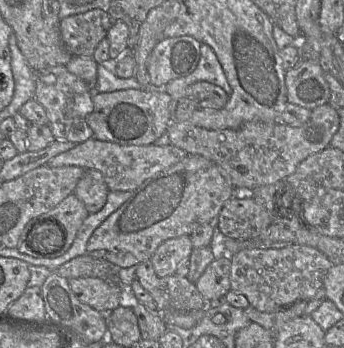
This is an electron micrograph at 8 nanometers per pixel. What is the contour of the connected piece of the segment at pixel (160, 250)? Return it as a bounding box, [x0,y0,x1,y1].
[150,236,192,277]

